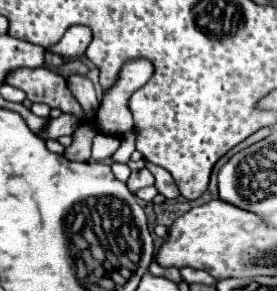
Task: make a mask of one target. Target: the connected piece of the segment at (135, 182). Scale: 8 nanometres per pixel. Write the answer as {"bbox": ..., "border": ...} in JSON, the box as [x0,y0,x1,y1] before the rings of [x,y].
{"bbox":[127,169,153,191],"border":[[[141,169],[141,171],[133,171],[131,173],[131,177],[129,177],[129,181],[127,181],[127,187],[129,187],[129,191],[137,191],[137,189],[141,189],[141,187],[149,187],[149,185],[153,185],[153,175],[149,173],[149,169]]]}

